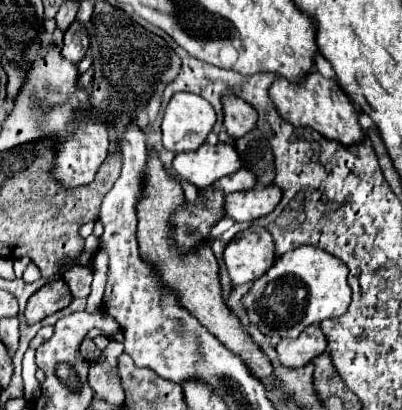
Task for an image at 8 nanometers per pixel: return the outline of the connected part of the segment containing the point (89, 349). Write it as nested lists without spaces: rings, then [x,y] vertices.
[[[85,338],[79,348],[81,356],[88,362],[96,361],[102,351],[97,348],[96,344],[92,339]]]

